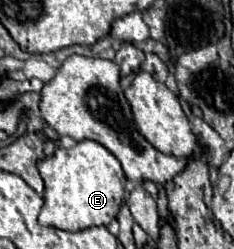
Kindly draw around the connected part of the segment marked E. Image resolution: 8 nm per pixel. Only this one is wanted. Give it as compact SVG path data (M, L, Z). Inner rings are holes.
M78 141L74 147L58 147L52 157L38 163L44 179L44 207L38 215L42 225L52 225L64 231L80 231L94 225L108 225L124 201L124 171L120 161L98 141Z

